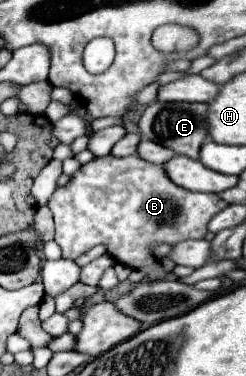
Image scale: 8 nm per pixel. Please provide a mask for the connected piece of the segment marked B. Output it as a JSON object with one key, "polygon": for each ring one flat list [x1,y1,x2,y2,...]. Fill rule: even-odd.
{"polygon":[[137,154,115,158,115,156,103,156,95,158,87,164,83,164,69,180,67,186,57,188,51,196,47,208,51,208,55,218,55,242,63,250,63,258,75,260,77,256,85,254,97,244,105,244,107,250,125,266,129,268,145,268,149,270,149,280,153,278,165,278,165,272,155,268,155,256,149,250,151,242,167,242,177,244,181,240,189,238,203,238,207,234,207,222,215,212,223,210,227,202,223,202,217,194,201,194,201,192,189,192,185,188,179,188,167,180,163,166,155,166,151,162,141,160]]}

